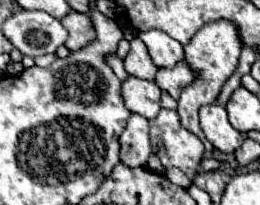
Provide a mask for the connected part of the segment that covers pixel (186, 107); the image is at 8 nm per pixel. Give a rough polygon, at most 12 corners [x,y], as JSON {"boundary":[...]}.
{"boundary":[[228,20],[202,26],[184,48],[198,72],[178,98],[180,124],[206,140],[200,106],[234,74],[242,42]]}

